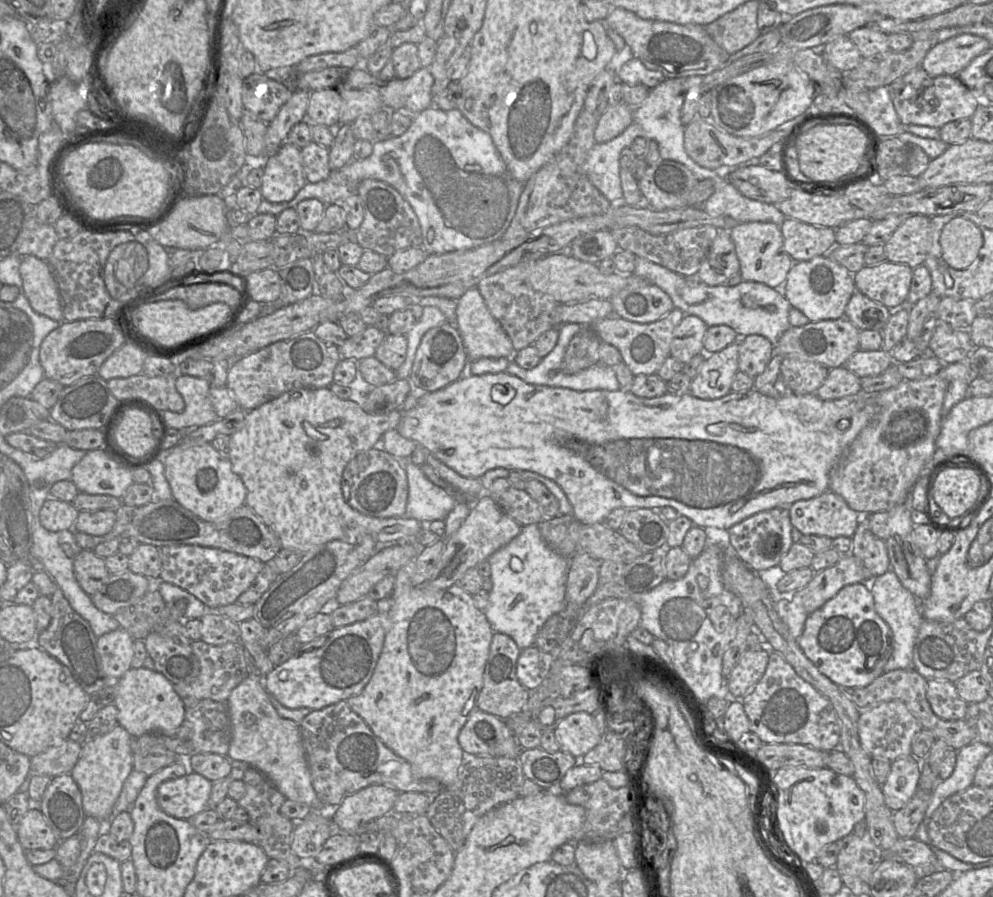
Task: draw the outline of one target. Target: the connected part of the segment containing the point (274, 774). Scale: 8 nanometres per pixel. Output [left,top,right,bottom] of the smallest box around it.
[226,674,324,811]

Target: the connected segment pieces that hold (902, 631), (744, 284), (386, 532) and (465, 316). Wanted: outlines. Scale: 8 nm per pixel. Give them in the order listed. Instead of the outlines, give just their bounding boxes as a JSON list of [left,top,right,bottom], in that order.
[[869,569,924,672],[633,257,791,345],[230,387,426,554],[456,287,513,361]]

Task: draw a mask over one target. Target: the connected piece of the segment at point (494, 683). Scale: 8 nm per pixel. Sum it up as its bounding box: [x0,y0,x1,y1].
[477,633,530,720]

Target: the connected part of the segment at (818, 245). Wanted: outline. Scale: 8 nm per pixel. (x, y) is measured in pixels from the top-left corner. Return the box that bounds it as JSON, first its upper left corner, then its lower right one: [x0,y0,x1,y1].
[780,218,836,262]

